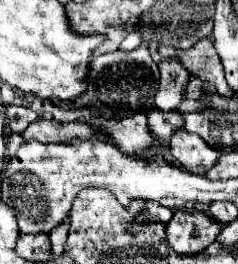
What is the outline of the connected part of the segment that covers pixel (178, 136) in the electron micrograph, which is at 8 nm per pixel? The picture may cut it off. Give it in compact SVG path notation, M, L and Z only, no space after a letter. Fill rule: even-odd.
M177 129L173 133L169 151L183 169L199 175L205 175L219 159L219 153L213 147L209 147L199 135L187 133L185 129Z

